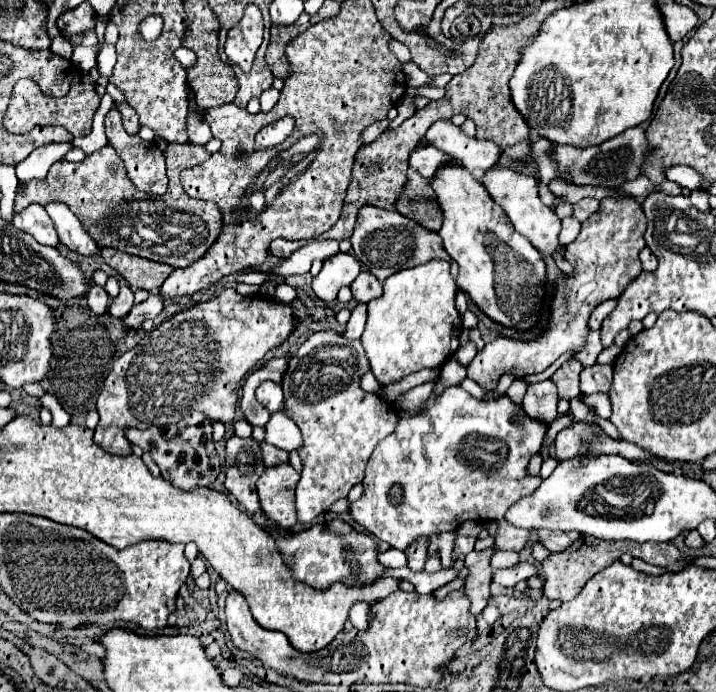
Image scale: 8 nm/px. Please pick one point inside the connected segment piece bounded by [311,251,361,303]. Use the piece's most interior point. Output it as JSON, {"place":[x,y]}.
{"place":[341,269]}

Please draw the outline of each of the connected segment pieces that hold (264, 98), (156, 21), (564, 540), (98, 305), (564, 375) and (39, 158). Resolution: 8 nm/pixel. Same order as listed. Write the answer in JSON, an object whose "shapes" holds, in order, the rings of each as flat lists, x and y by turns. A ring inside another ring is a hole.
{"shapes":[[[267,89,267,91,263,91,261,93,261,97,259,97,259,101,261,101,261,111,269,111,275,103,277,103,277,99,279,99,279,91,277,89]],[[147,15,139,26,140,33,146,41,156,40,162,31,163,18,161,15]],[[539,529,537,535,539,535,539,541,549,551,563,551,563,549,567,549,579,537,577,531,567,531,565,533,565,531,547,531,547,529]],[[91,285,89,291,87,291,87,301,89,301,89,309,95,313,95,315,101,315,107,311,107,305,109,305,109,295,103,287,99,285]],[[567,361,553,373,553,381,559,387,559,397,573,399,581,393,579,391,579,373,581,373,581,369,583,369,583,365,579,361]],[[47,143,47,145,33,149,31,155,15,167,17,179,29,181,29,179,47,177,47,171,51,169,51,165,61,161,69,149,71,149,71,143]]]}

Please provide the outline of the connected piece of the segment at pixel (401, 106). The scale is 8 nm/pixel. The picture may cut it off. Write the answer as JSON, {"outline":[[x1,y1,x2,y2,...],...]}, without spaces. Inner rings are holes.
{"outline":[[405,95,400,100,401,101,397,103,398,115,393,121,390,122,388,130,393,130,399,127,403,121,411,117,411,115,413,115,416,111,412,97]]}

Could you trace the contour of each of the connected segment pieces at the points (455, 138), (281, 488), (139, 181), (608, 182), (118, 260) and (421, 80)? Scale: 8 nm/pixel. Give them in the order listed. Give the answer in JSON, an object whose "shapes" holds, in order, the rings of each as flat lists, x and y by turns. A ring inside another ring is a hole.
{"shapes":[[[451,121,433,123,427,129,425,139,429,141,429,145,445,151,457,161,463,161,471,173,491,169,495,163,501,161,501,149,495,143,479,141,475,137,471,139,463,135,461,129,455,127]],[[289,463,267,467,257,481,257,491,265,515,285,529,297,523,295,515,297,481,299,473]],[[115,107,105,117,105,133,107,133,109,145,113,145,117,149,117,153,121,155,121,159,127,167,127,175,133,181,133,185,145,193,163,195,167,191,167,175,165,175,165,159,163,159,159,147,155,143,143,141,137,135,129,135,123,127,123,115]],[[643,125,627,129,625,133,593,147,577,149,567,145,555,147,555,159,559,163,559,173,569,171,573,175,575,185,601,185,601,187,615,187,625,183,627,179,635,179,641,173,641,161,645,153,645,129]],[[103,247,101,255,133,289,157,291,157,289,161,289,161,285,169,277,169,273,173,271,165,263,141,259,141,257,123,253,123,251,113,249,113,247]],[[413,61,403,63,403,73,407,77,407,83,413,87,421,87,421,85,429,85,429,75,425,71,421,71]]]}

